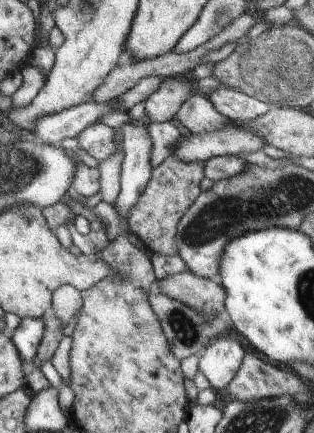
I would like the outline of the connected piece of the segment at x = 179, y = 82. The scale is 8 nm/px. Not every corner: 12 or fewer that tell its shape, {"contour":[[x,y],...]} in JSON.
{"contour":[[190,74],[164,78],[144,102],[146,122],[170,121],[194,94]]}

